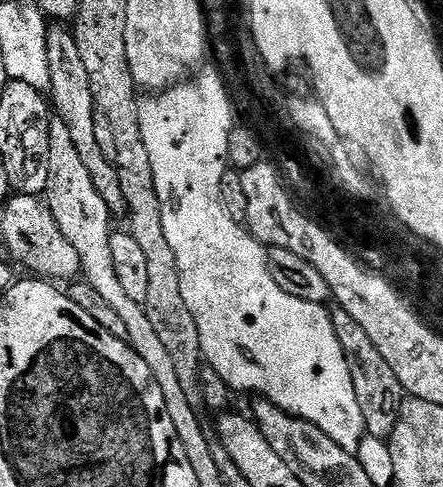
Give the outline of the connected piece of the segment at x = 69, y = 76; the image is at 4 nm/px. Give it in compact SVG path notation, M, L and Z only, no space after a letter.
M53 22L47 27L47 66L51 69L51 86L47 89L47 92L51 97L52 107L55 109L59 119L66 123L67 130L71 133L71 139L75 141L75 146L83 158L83 163L85 163L87 171L91 174L91 182L95 182L95 190L99 190L99 195L103 197L103 202L107 202L110 213L124 213L126 207L123 186L119 183L119 174L112 159L107 155L106 149L105 152L101 149L101 140L97 137L99 113L91 94L91 78L87 78L87 69L83 67L83 58L79 55L79 42L75 42L73 29L68 23Z

